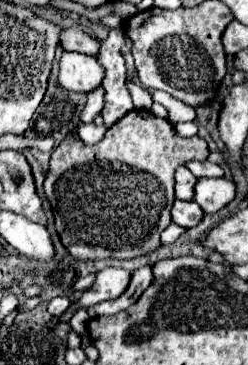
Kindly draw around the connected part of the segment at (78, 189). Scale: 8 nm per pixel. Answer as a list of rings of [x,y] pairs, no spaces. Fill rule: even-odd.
[[[134,109],[134,111],[126,113],[122,119],[118,119],[106,131],[106,135],[102,137],[102,141],[98,141],[94,145],[86,145],[82,139],[72,137],[72,133],[66,133],[66,137],[60,141],[60,145],[54,149],[54,153],[50,157],[50,169],[48,169],[46,181],[44,181],[44,193],[46,193],[48,203],[52,207],[54,225],[56,225],[56,231],[60,235],[60,239],[62,239],[62,245],[66,247],[66,251],[74,259],[80,259],[80,261],[90,261],[90,259],[134,259],[134,257],[140,257],[140,255],[154,253],[160,247],[160,233],[172,223],[172,219],[170,219],[170,207],[174,203],[174,187],[172,187],[172,181],[174,181],[176,167],[186,165],[192,159],[200,161],[200,159],[206,159],[206,157],[208,157],[208,145],[206,145],[204,139],[200,139],[198,135],[194,135],[194,137],[180,137],[176,133],[176,129],[166,119],[158,119],[150,111],[144,111],[144,109],[140,109],[140,111]]]

